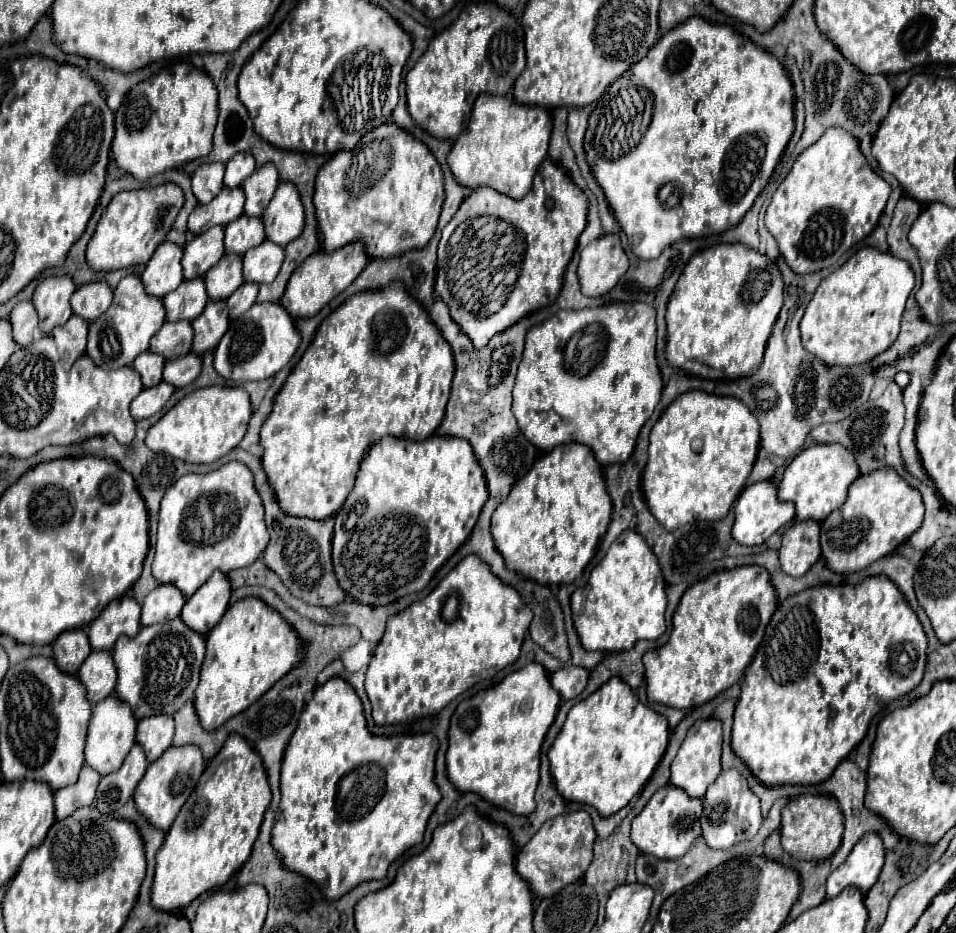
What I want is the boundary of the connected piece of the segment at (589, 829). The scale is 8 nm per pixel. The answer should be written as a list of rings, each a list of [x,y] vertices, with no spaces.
[[[570,811],[556,819],[550,819],[536,831],[536,835],[524,845],[516,857],[516,871],[522,875],[534,893],[534,897],[548,897],[564,889],[568,883],[580,879],[592,861],[592,845],[596,831],[586,811]]]

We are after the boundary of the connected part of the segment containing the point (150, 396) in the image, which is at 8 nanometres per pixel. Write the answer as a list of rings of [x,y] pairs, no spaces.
[[[166,381],[158,383],[156,387],[144,389],[144,391],[132,401],[132,407],[130,407],[132,417],[134,417],[136,421],[140,421],[140,419],[146,419],[146,417],[158,413],[158,411],[168,403],[168,399],[170,399],[172,393],[174,393],[174,387],[172,387],[170,383],[166,383]]]

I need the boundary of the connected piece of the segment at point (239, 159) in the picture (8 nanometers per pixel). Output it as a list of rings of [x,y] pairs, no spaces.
[[[240,151],[236,153],[228,163],[226,163],[226,175],[224,175],[224,185],[226,187],[240,187],[244,183],[244,179],[254,173],[256,169],[256,161],[252,157],[252,153],[248,151]]]

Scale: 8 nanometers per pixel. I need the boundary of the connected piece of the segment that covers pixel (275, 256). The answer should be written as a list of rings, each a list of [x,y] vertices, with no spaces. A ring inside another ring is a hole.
[[[264,241],[244,255],[244,279],[252,283],[272,283],[284,263],[284,247]]]

